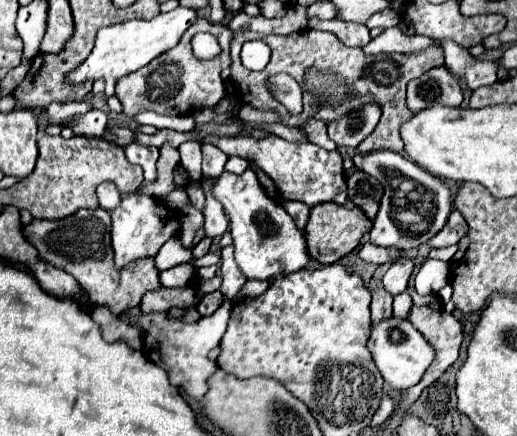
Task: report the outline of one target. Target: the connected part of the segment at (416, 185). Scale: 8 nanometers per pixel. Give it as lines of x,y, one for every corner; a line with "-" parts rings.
375,151
369,155
355,155
353,163
377,177
383,187
381,209
373,221
373,229
369,233
369,241
381,247
395,247
395,249
413,249
417,241
431,239
439,229
443,229
449,213
451,213
451,189
439,181
437,177
423,171
413,161
405,159
401,153
395,151

